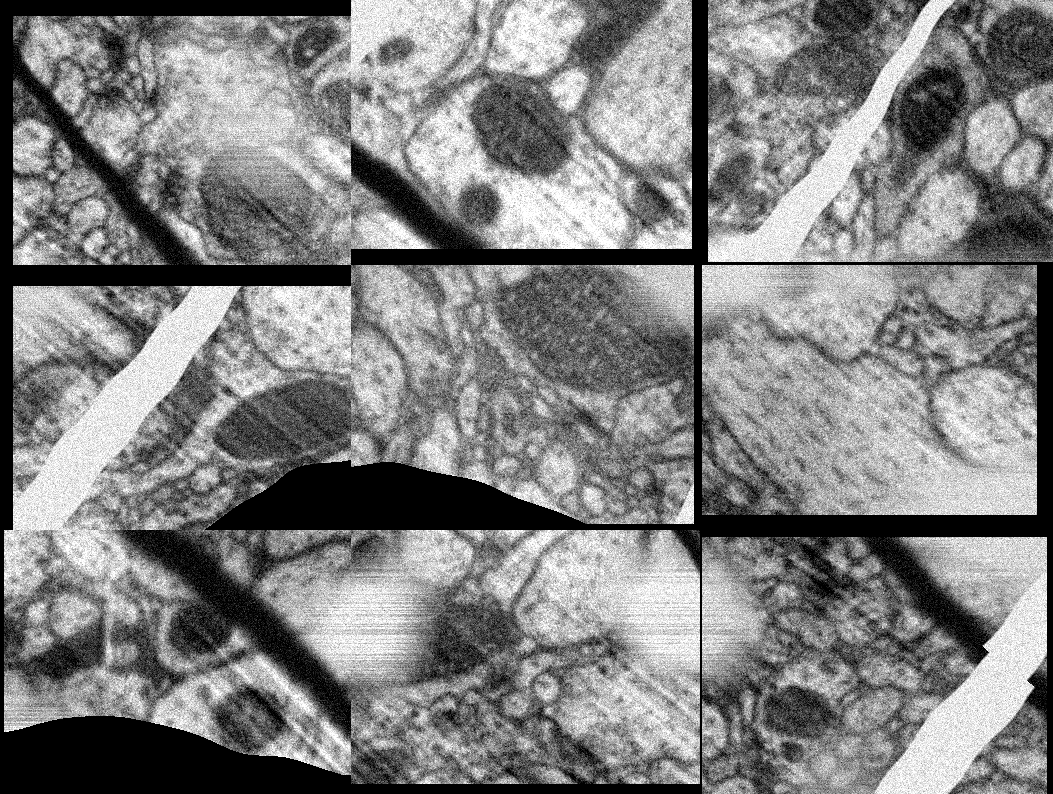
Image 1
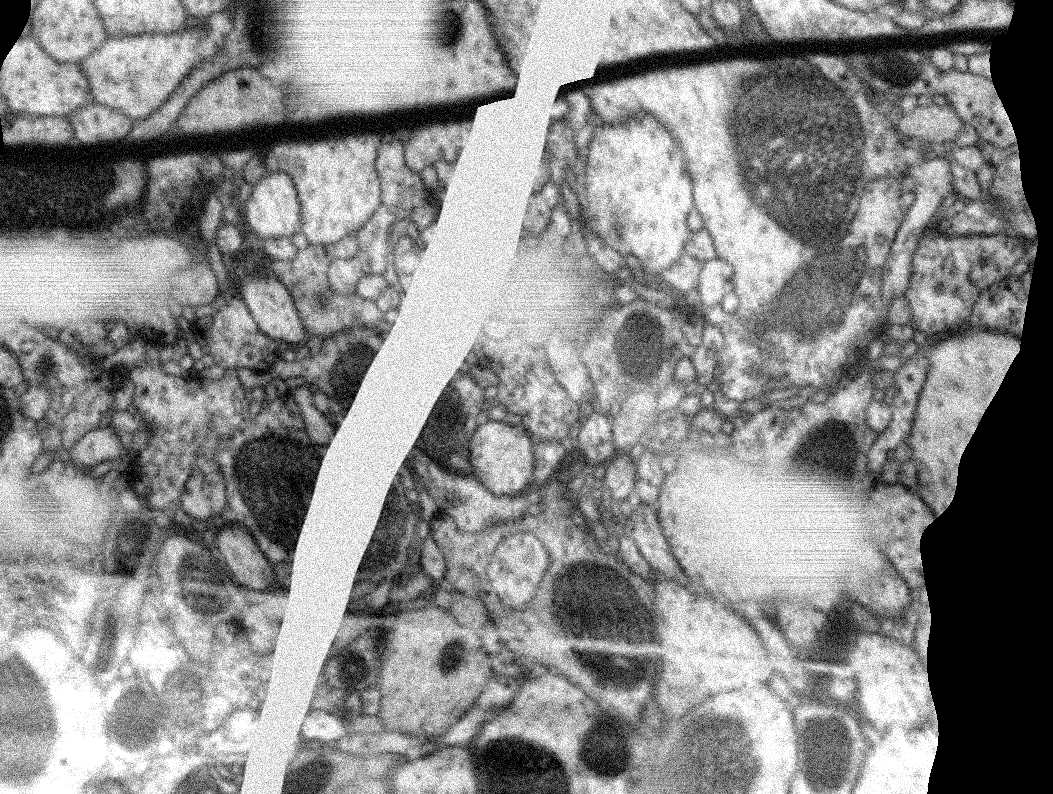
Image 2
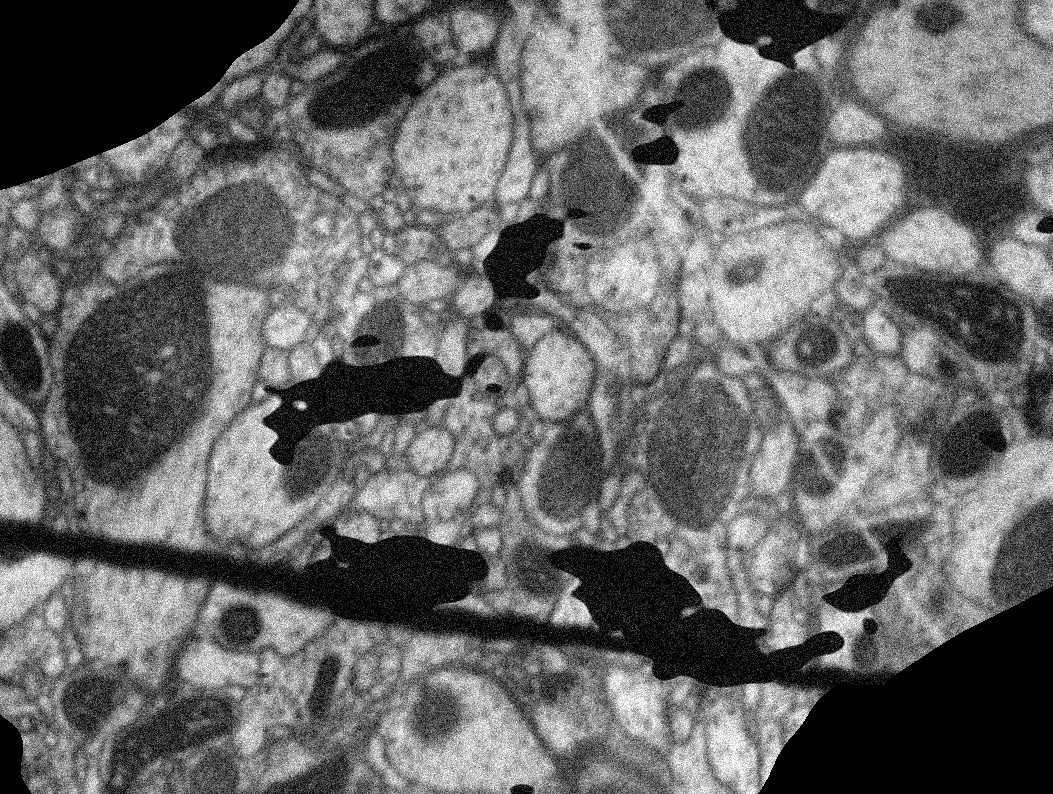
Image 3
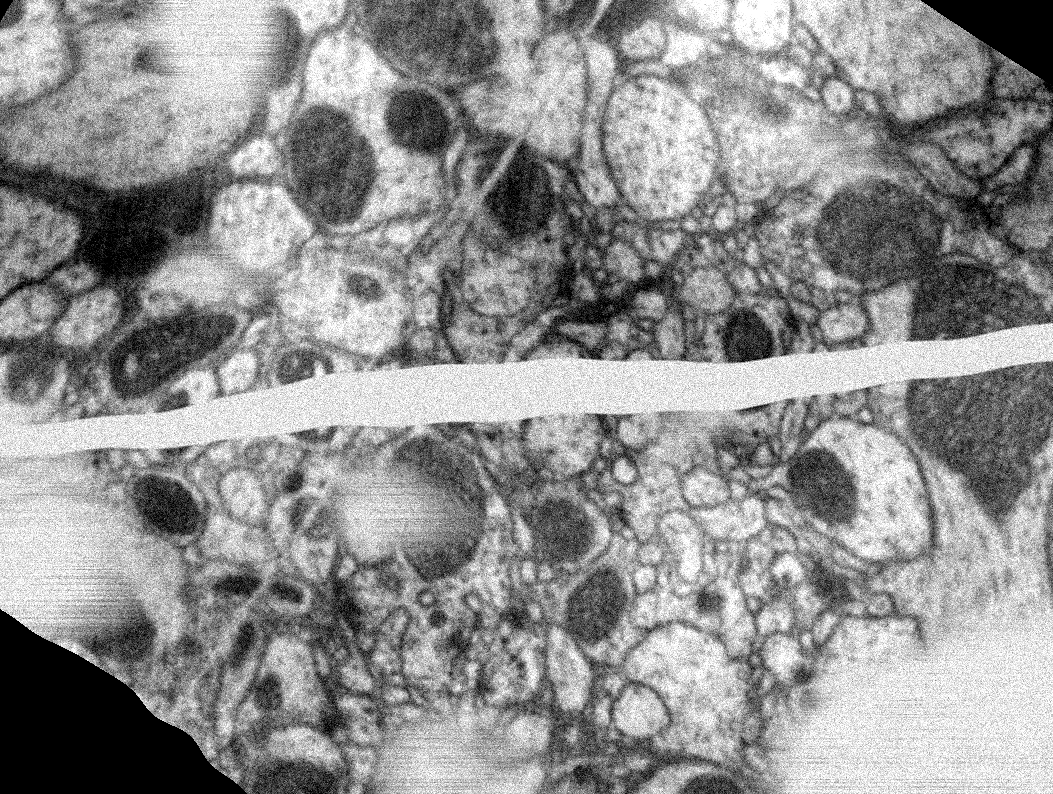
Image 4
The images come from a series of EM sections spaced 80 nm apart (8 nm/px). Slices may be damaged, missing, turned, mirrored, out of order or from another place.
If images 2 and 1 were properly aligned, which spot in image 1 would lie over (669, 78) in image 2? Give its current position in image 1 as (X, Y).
(874, 448)

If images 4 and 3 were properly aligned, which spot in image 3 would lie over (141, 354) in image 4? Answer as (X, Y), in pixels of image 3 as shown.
(984, 313)

